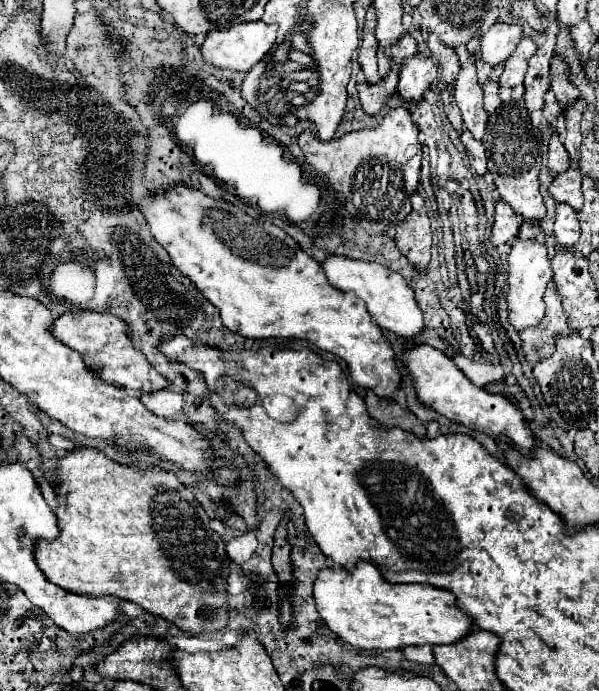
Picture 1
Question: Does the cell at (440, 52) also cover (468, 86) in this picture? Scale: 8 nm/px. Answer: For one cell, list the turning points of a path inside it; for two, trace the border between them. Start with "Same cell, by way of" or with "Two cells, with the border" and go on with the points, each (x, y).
Two cells, with the border (455, 100), (454, 85), (456, 84), (456, 77), (458, 77), (458, 73), (461, 69), (460, 60), (458, 59), (456, 50)

